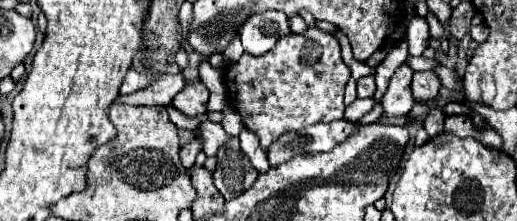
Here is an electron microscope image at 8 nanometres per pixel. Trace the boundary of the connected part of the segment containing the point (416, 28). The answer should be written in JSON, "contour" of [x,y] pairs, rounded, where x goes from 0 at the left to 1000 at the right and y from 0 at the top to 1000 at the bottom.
{"contour":[[[803,72],[785,127],[789,181],[789,240],[795,253],[814,253],[820,226],[830,208],[832,149],[824,86]]]}

